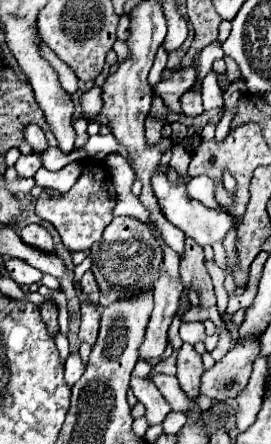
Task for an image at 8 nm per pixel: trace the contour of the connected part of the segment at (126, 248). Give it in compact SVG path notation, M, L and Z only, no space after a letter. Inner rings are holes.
M120 216L114 218L108 228L104 230L104 236L100 242L96 242L90 248L92 256L92 272L96 276L98 288L100 288L100 304L110 306L116 300L136 298L144 292L150 292L156 278L160 278L164 254L162 248L152 232L152 228L138 218Z

